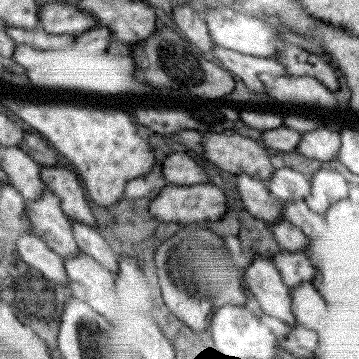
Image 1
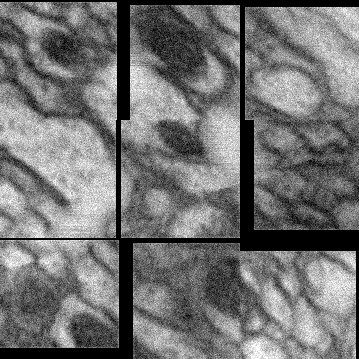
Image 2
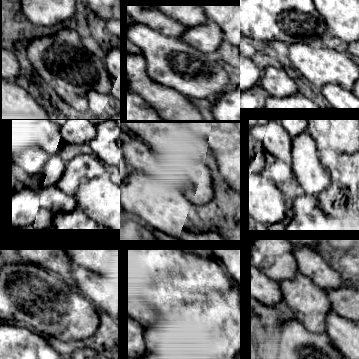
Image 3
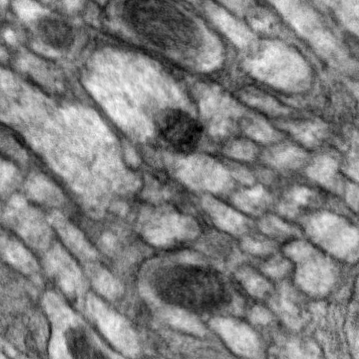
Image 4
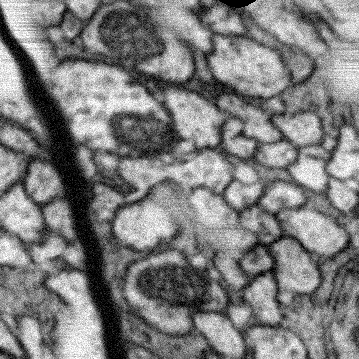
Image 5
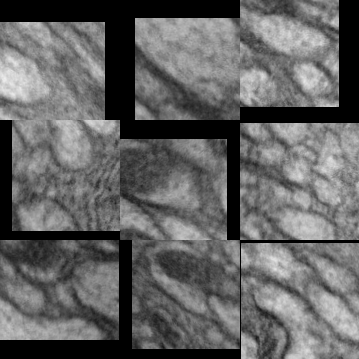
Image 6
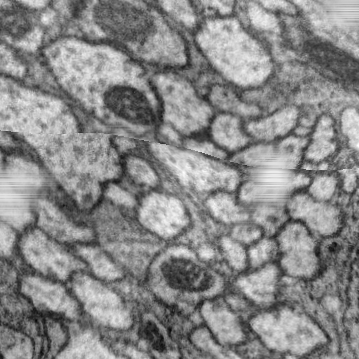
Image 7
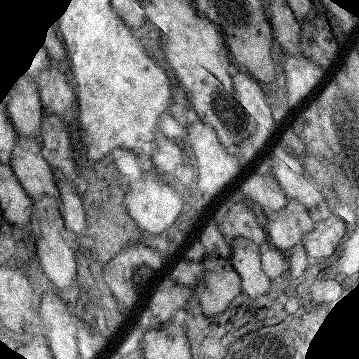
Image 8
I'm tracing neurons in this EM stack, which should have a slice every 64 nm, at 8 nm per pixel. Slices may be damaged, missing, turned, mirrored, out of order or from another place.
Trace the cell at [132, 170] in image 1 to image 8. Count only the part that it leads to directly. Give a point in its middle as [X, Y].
[122, 88]

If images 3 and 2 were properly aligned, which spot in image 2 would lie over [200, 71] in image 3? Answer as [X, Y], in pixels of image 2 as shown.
[64, 49]

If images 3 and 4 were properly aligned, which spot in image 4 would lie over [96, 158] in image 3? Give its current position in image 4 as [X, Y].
[323, 191]

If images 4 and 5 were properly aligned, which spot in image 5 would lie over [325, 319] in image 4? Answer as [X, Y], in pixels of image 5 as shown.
[310, 320]

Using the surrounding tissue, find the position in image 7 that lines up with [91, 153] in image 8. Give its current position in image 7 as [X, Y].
[79, 202]

